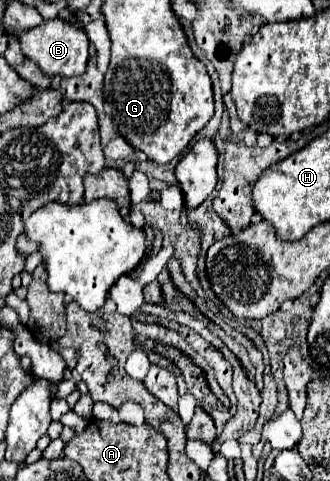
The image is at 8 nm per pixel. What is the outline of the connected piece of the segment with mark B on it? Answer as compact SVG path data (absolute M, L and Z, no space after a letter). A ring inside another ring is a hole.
M60 18L44 20L40 26L26 30L20 36L22 52L34 60L44 74L50 76L80 76L86 70L88 64L88 48L90 40L82 26L76 26L72 22L64 22Z

